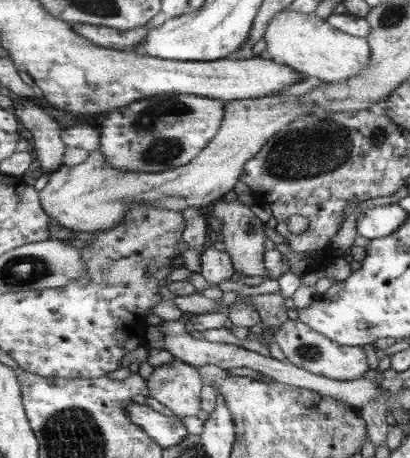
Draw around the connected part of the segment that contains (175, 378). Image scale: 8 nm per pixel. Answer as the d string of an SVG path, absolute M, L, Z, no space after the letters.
M173 359L154 367L147 378L150 395L165 404L176 417L196 416L202 408L204 386L196 366L184 360Z

